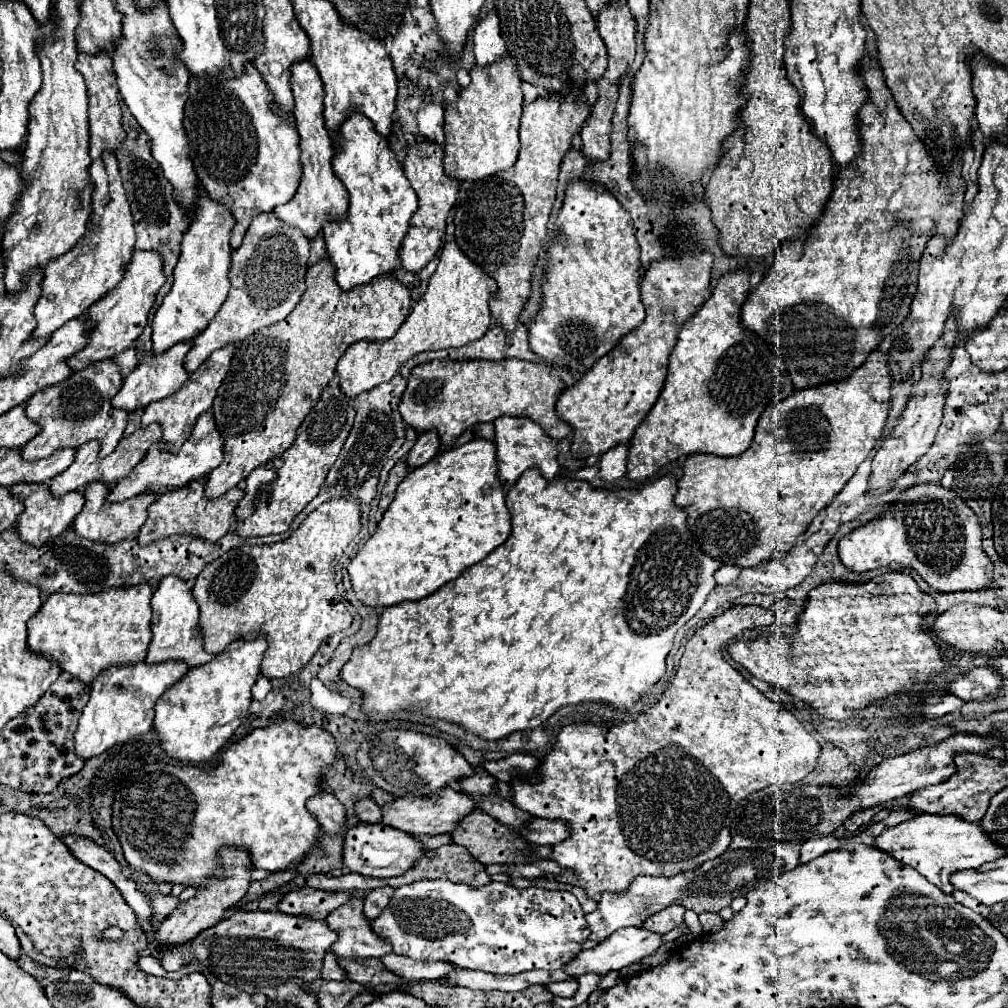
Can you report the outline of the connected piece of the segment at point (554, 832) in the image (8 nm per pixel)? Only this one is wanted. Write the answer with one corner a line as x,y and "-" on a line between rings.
534,818
530,820
520,834
532,844
558,844
570,836
570,828
564,820
548,820
548,818

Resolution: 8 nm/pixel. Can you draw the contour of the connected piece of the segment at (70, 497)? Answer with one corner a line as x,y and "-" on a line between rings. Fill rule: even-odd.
16,484
14,488
10,488
10,492
24,504
24,512
16,520
16,532
20,540
36,548
68,530
84,506
84,496
80,492
68,492
66,498
52,498
48,486
44,484

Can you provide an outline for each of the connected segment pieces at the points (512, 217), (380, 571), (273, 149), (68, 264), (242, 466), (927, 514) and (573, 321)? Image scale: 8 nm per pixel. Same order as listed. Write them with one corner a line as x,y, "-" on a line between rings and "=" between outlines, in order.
562,96
538,98
524,106
520,120
522,146
514,168
472,184
464,192
464,198
456,202
456,244
498,284
498,294
490,300
490,312
498,324
506,328
506,334
514,332
520,310
524,308
526,298
530,298
530,280
546,238
560,164
572,148
572,138
582,130
588,114
590,108
586,108
586,104
566,104
=
476,438
472,442
466,442
458,448
452,448
452,450
446,450
446,452
440,452
436,454
428,464
412,470
400,484
398,484
398,490
396,490
396,498
392,500
392,504
388,506
388,510
384,512
384,518
380,520
374,536
362,546
362,550
356,554
356,558
350,562
348,566
348,574
352,578
352,586
354,586
354,592
358,596
358,600
362,600
362,604
366,606
372,606
372,608
378,608
378,606
394,606
394,604
400,604
400,602
416,602
416,600
422,600
426,596
430,596
432,592
436,592
440,586
444,586
446,582
458,578
466,568
474,566
476,562
484,560
484,556
488,556
494,548
498,548
506,538
510,536
510,512
506,508
506,502
504,502
504,490
502,490
502,484
498,480
498,466
496,466
496,446
494,442
490,440
482,440
482,438
=
254,66
240,78
190,78
190,96
184,110
184,128
190,140
194,170
214,202
228,206
236,224
230,248
236,250
254,216
286,204
302,178
296,126
270,110
272,94
=
106,152
102,158
110,178
110,204
106,204
104,216
98,226
86,230
86,236
82,236
82,240
78,240
78,244
70,252
66,252
66,256
52,260
52,264
44,268
46,278
42,280
42,296
34,308
38,326
32,332
32,338
46,338
60,326
64,326
68,320
80,318
94,302
104,298
112,288
120,284
126,266
130,264
136,242
130,204
122,188
114,154
=
328,258
310,266
306,272
306,292
302,294
302,300
296,304
296,308
282,322
258,332
258,336
248,336
232,356
230,370
218,390
212,410
216,428
224,436
224,462
208,476
204,490
206,498
222,496
226,490
238,486
240,480
244,480
258,466
282,456
294,442
296,428
318,402
322,388
334,378
336,362
346,352
346,348
360,340
382,342
392,338
406,320
410,304
410,292
390,274
374,278
370,286
358,286
344,292
334,280
334,268
=
918,484
906,490
902,498
894,502
894,512
874,518
866,526
860,526
854,532
846,534
838,544
838,554
842,564
856,574
876,570
876,566
892,564
912,568
936,592
980,592
986,590
992,582
992,562
982,550
982,530
976,514
952,490
946,490
940,484
=
582,180
570,182
556,226
558,236
550,244
550,266
546,284
542,286
542,310
530,324
530,350
552,366
584,374
598,358
606,356
626,334
644,322
644,306
638,290
640,246
634,236
630,212
626,212
610,192
602,190
602,186
590,186

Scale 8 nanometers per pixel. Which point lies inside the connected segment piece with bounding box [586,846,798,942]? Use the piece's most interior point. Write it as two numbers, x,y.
716,883

